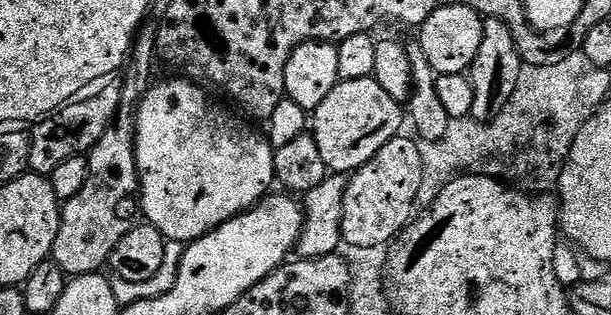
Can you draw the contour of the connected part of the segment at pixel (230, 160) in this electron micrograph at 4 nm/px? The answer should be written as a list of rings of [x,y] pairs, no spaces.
[[[190,79],[182,81],[162,81],[151,84],[150,90],[144,95],[144,99],[138,104],[138,114],[134,117],[134,154],[138,164],[138,183],[140,186],[140,213],[149,224],[154,225],[162,232],[167,241],[199,241],[205,233],[211,233],[216,227],[220,227],[225,221],[245,213],[247,209],[254,208],[263,197],[271,192],[270,184],[275,184],[274,175],[274,146],[265,136],[262,137],[254,129],[249,129],[242,121],[237,121],[230,113],[225,113],[220,106],[210,105],[202,94],[203,86]]]

